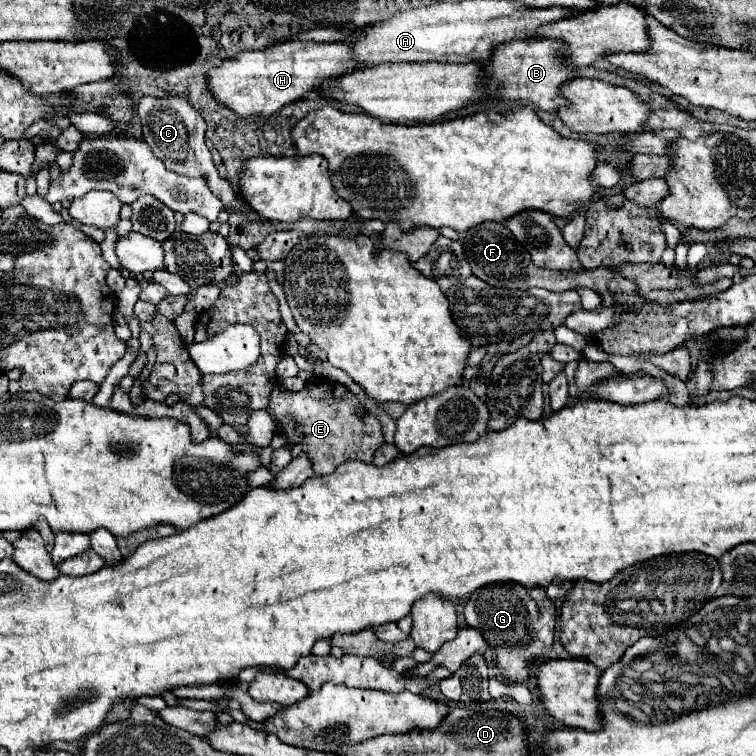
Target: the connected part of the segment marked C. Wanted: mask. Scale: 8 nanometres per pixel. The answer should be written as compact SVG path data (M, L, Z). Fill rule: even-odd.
M144 96L138 106L138 116L142 120L142 134L146 144L152 148L154 156L158 156L168 170L182 174L182 176L202 176L206 178L210 190L220 196L226 208L234 212L244 212L242 204L238 202L238 196L234 194L230 182L226 182L218 170L214 168L212 154L204 144L204 134L206 134L206 122L196 112L184 98L180 96L166 96L166 98L152 98Z

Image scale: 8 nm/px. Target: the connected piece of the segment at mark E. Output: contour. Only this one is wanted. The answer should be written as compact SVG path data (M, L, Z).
M312 378L302 392L288 392L284 386L274 388L272 398L270 398L270 408L268 412L274 416L280 432L288 438L288 444L300 444L302 452L310 458L312 462L312 470L314 474L330 474L334 472L342 462L346 460L362 460L366 464L372 462L374 452L382 446L384 442L384 434L382 434L382 424L380 420L356 398L354 392L346 392L346 386L340 384L336 388L336 384L330 378Z

